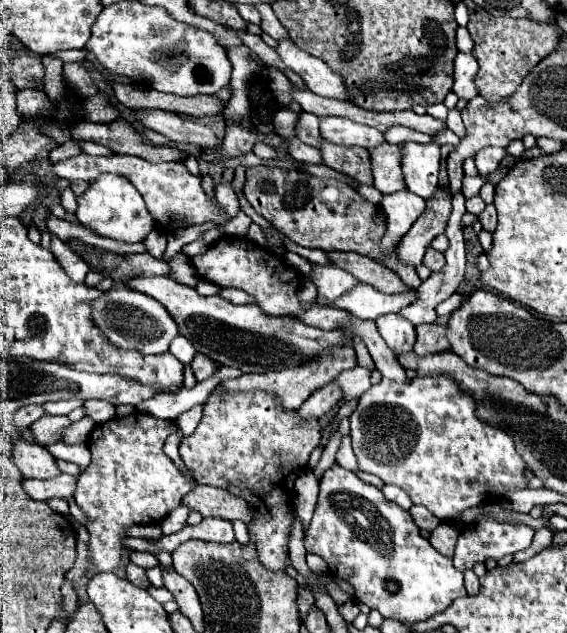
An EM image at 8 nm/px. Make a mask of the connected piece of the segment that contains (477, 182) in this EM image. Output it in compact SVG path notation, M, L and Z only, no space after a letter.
M479 175L479 177L465 177L463 179L463 197L469 199L469 197L475 197L479 195L479 189L483 187L485 179Z

